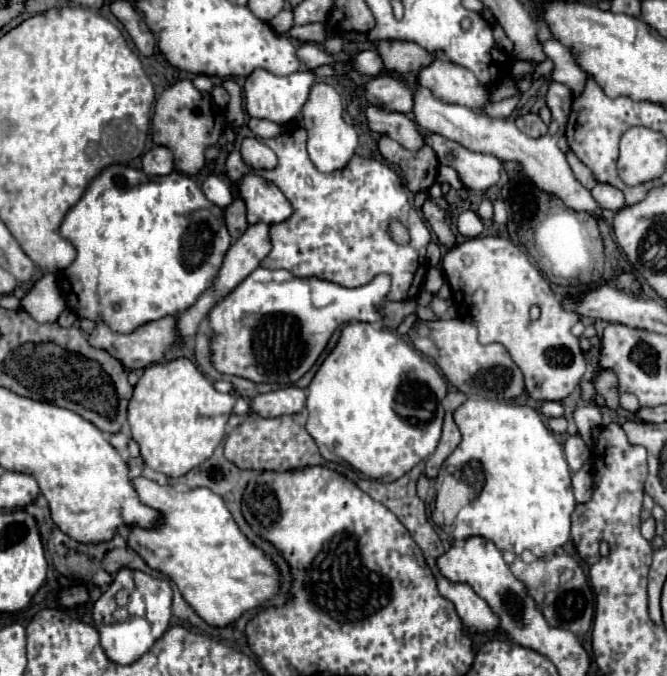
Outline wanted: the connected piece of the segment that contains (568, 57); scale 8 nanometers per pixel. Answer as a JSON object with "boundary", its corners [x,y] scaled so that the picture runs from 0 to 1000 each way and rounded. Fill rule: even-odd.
{"boundary":[[[820,58],[814,64],[814,75],[832,93],[829,120],[844,123],[859,138],[859,143],[868,143],[874,138],[874,132],[877,132],[880,111],[865,99],[856,75],[850,70],[844,70],[832,58]]]}

